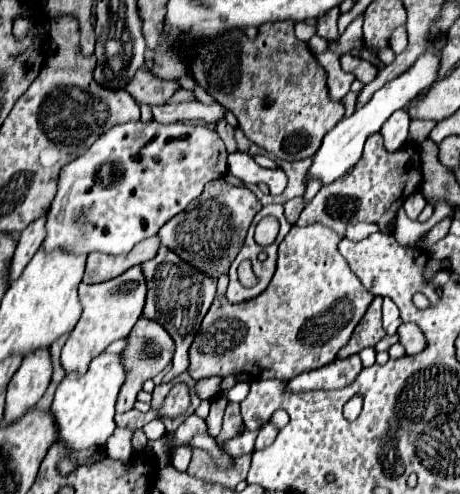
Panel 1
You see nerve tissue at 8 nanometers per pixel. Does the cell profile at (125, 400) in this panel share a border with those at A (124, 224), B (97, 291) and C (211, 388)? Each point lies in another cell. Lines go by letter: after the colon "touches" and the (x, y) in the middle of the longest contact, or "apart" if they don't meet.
A: apart
B: touches (134, 325)
C: apart

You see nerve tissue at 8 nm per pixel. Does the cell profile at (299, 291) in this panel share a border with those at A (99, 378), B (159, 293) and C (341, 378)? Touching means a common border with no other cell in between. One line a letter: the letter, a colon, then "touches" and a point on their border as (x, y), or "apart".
A: apart
B: touches (197, 331)
C: touches (312, 370)

